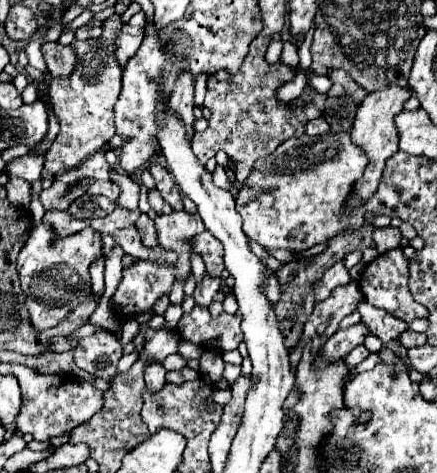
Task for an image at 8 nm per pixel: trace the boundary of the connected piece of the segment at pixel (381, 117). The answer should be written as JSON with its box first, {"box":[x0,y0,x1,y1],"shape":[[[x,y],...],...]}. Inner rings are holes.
{"box":[351,85,413,205],"shape":[[[389,85],[387,89],[379,89],[375,93],[369,93],[361,105],[359,111],[355,115],[355,123],[351,129],[351,139],[355,145],[361,145],[363,151],[369,157],[369,165],[365,167],[363,177],[355,183],[353,195],[355,199],[351,199],[355,205],[359,201],[359,205],[363,205],[377,189],[381,173],[385,169],[385,161],[389,157],[393,157],[399,151],[399,133],[395,133],[395,117],[403,111],[403,103],[413,95],[413,89],[401,89],[399,85]]]}

